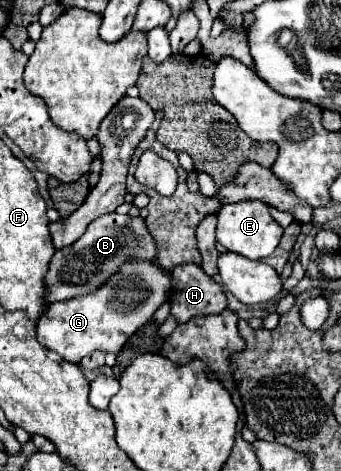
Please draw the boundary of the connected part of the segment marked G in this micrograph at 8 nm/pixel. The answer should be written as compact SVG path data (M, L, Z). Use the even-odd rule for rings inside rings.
M128 262L122 266L122 276L110 278L100 290L88 296L50 304L36 324L38 342L74 364L80 364L80 360L94 350L120 352L124 342L140 326L152 320L152 314L168 298L168 290L170 278L164 276L164 272L154 262Z

